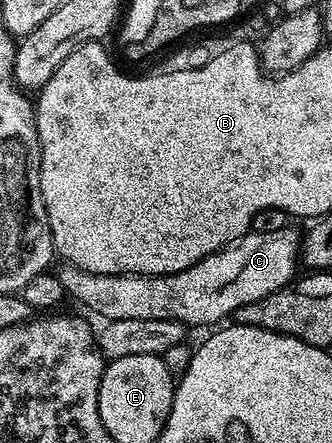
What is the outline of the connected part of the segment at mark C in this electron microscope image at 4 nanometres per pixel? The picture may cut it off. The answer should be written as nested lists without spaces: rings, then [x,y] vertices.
[[[293,226],[272,234],[250,230],[235,243],[195,262],[195,266],[166,276],[91,274],[73,264],[56,269],[55,275],[63,282],[63,290],[70,301],[78,300],[83,307],[98,312],[105,322],[123,318],[163,318],[186,326],[217,326],[228,321],[239,306],[259,302],[259,298],[275,294],[275,290],[295,279],[299,272],[302,239],[302,233],[297,233]]]

